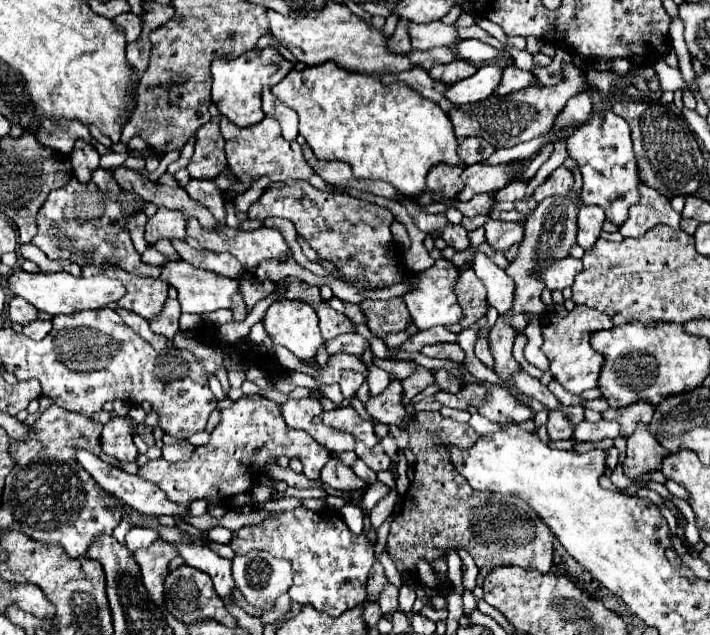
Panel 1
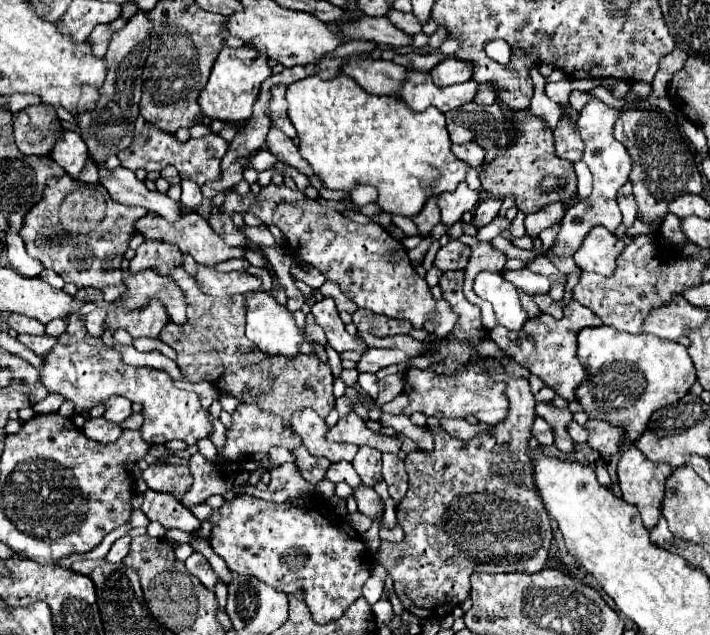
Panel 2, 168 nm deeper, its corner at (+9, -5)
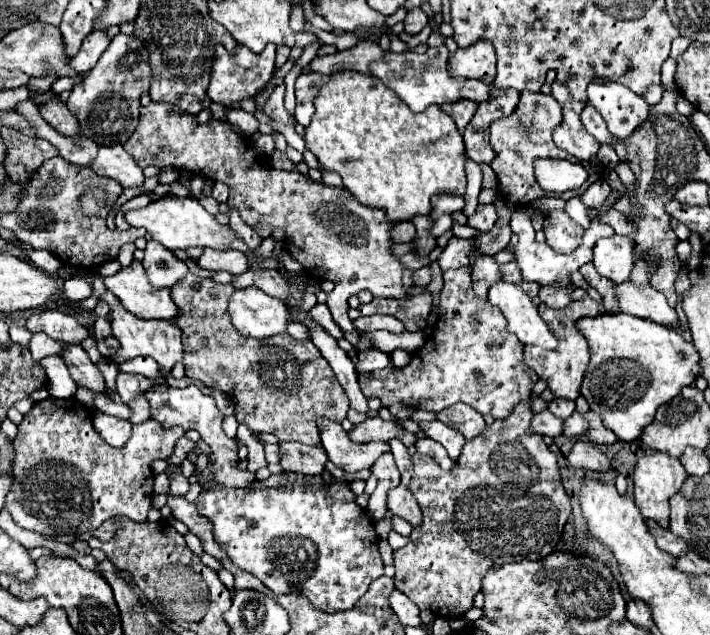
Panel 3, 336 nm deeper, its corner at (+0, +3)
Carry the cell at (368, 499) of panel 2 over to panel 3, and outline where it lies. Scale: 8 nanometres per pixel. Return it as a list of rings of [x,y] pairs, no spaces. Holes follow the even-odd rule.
[[[399,485],[387,493],[387,509],[391,515],[397,515],[397,517],[405,519],[407,523],[411,523],[411,527],[421,525],[421,509],[419,509],[417,501],[413,499],[411,491],[403,485]]]

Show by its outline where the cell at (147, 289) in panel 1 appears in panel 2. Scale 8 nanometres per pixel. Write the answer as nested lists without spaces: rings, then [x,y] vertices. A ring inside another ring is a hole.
[[[80,289],[76,293],[76,299],[86,299],[96,303],[98,307],[106,309],[106,319],[104,319],[104,329],[114,333],[116,329],[124,329],[128,331],[134,339],[136,337],[152,337],[152,339],[160,339],[160,331],[162,327],[168,323],[168,315],[162,307],[162,303],[158,301],[150,301],[150,305],[142,311],[126,311],[124,307],[116,305],[116,303],[108,303],[104,301],[104,297],[92,297],[92,295],[102,295],[100,291],[94,289]]]

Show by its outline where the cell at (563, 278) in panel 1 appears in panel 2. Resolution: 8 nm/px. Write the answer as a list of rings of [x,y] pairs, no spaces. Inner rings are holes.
[[[520,269],[520,271],[504,271],[502,277],[516,285],[516,289],[524,291],[526,295],[538,295],[538,293],[548,293],[550,291],[550,279],[538,273],[532,273],[530,269]]]

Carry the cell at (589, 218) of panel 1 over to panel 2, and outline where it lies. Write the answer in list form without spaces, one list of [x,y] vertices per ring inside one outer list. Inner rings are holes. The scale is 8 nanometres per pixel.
[[[594,227],[594,231],[586,235],[578,253],[574,253],[574,261],[582,271],[612,277],[616,271],[616,259],[620,257],[624,247],[626,243],[614,233],[604,227]]]

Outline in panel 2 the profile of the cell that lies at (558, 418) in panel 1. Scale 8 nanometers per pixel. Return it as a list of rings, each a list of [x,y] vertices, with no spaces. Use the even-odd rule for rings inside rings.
[[[536,417],[534,425],[532,425],[532,435],[540,441],[540,445],[552,445],[554,443],[552,427],[542,417]]]

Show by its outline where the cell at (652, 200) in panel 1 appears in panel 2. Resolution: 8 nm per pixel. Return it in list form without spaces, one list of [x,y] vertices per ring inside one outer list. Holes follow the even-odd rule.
[[[628,180],[618,191],[618,207],[622,211],[622,223],[624,227],[630,227],[632,221],[636,221],[638,217],[638,207],[632,192],[632,184]]]

